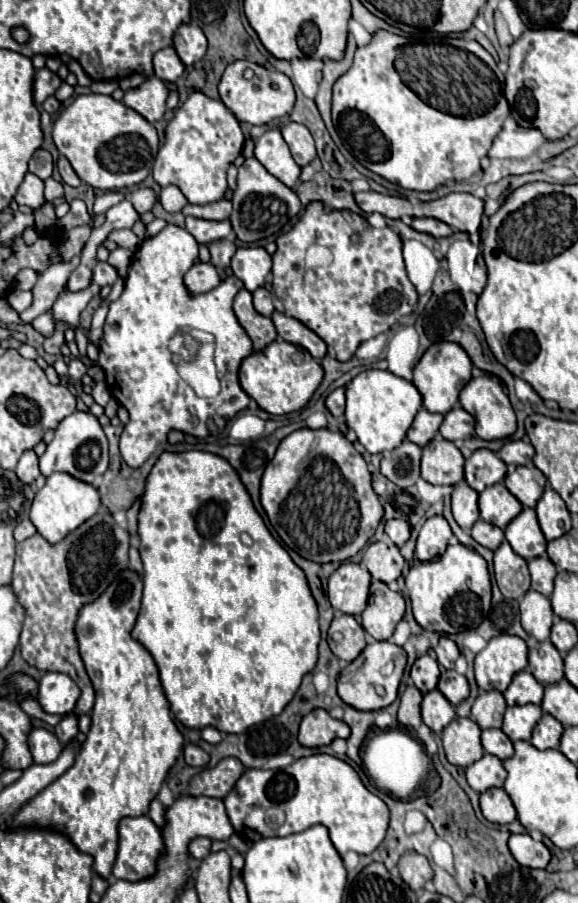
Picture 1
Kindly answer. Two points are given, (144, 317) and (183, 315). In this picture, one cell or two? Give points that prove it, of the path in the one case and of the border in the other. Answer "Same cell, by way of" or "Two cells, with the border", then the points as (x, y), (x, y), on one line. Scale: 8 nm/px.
Same cell, by way of (162, 314)

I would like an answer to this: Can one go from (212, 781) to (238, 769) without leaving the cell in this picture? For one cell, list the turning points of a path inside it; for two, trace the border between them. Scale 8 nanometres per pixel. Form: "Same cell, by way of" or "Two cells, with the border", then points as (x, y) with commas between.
Same cell, by way of (231, 774)

